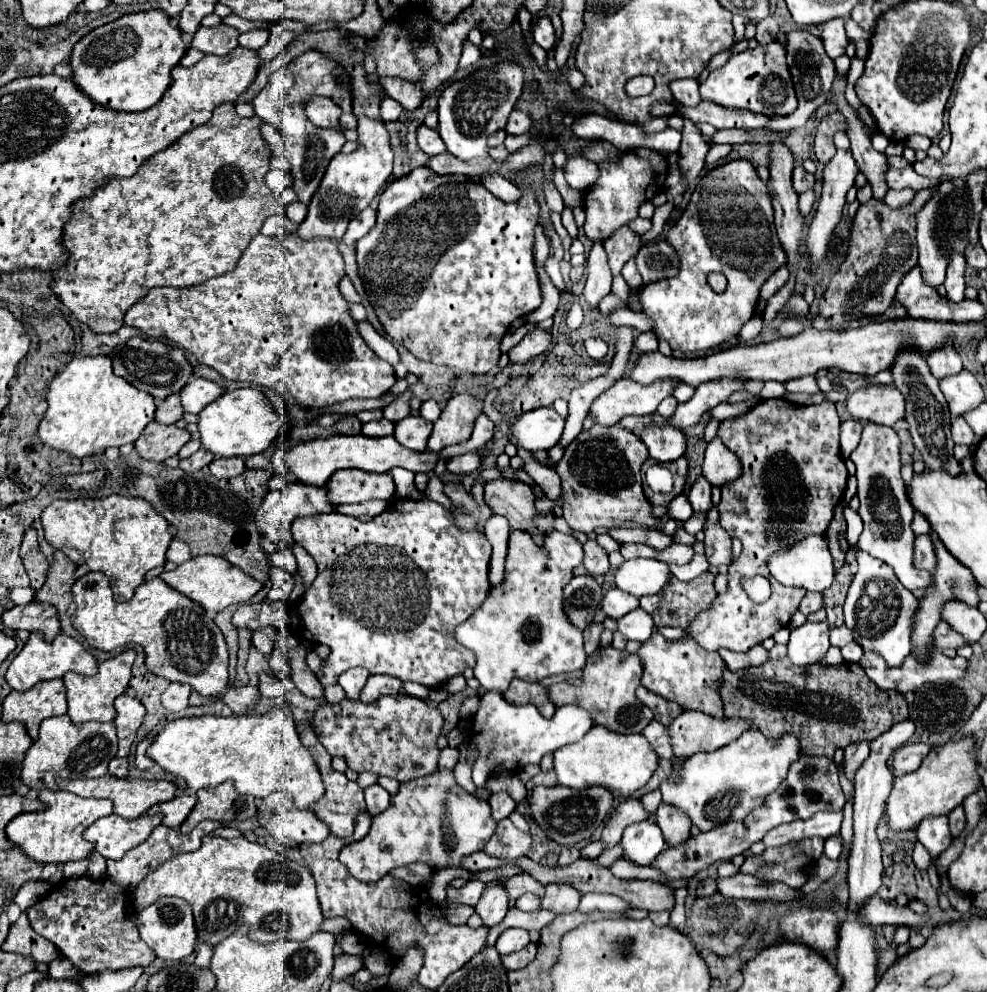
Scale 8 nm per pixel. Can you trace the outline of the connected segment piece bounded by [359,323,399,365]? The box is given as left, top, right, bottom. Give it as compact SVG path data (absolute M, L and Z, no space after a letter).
M359 323L359 333L363 335L363 339L367 341L367 345L369 345L381 359L385 359L385 361L391 363L391 365L397 365L397 363L399 363L399 353L397 353L397 349L393 347L393 343L387 341L385 337L381 337L381 335L371 327L371 323Z

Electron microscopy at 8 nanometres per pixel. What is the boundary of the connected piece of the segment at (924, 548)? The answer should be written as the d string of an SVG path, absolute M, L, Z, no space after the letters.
M921 535L915 539L915 565L917 569L925 569L925 571L933 571L937 565L933 543L931 543L931 537L927 535Z

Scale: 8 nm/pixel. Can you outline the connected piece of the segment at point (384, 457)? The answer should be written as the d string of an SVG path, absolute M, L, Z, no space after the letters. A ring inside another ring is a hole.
M335 435L329 439L305 441L305 443L299 443L299 445L287 449L287 451L279 449L273 457L273 467L275 467L275 475L279 471L283 471L287 475L295 475L297 481L301 481L301 483L323 487L327 483L327 479L339 469L363 469L369 473L387 473L393 467L403 467L413 473L431 473L439 461L439 457L441 457L441 453L429 453L429 451L413 453L411 449L401 447L399 441L391 435L389 437ZM279 463L283 463L285 469L279 469Z

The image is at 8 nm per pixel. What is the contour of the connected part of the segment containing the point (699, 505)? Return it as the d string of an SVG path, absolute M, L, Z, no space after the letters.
M699 477L693 483L693 487L689 489L687 499L689 499L695 513L709 513L709 509L713 507L713 503L711 503L711 483L705 477Z

